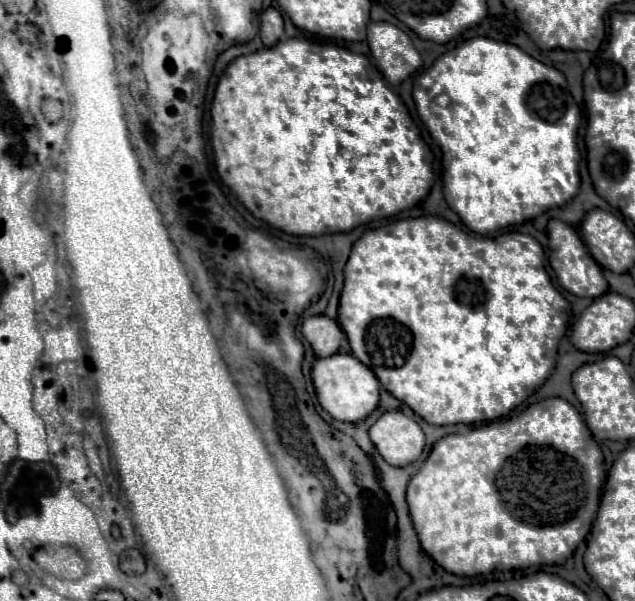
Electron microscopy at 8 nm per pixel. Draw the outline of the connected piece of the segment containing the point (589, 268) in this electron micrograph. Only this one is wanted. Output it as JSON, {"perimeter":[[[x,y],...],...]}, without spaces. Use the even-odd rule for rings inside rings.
{"perimeter":[[[551,219],[547,225],[549,231],[549,263],[559,279],[559,285],[577,295],[577,297],[599,297],[607,291],[607,281],[603,277],[601,267],[595,263],[595,259],[589,255],[585,243],[581,241],[579,233],[575,231],[573,225],[559,221],[559,219]]]}

